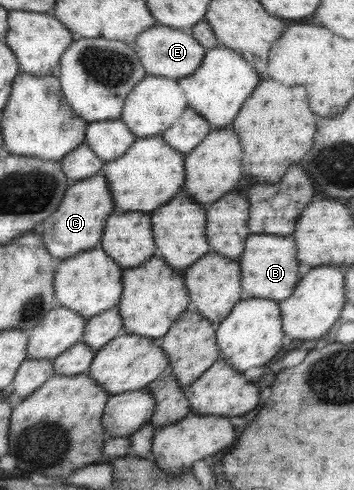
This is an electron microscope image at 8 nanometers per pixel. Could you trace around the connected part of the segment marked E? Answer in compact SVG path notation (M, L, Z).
M156 24L144 30L132 45L147 75L178 80L193 74L204 59L206 48L189 31Z

